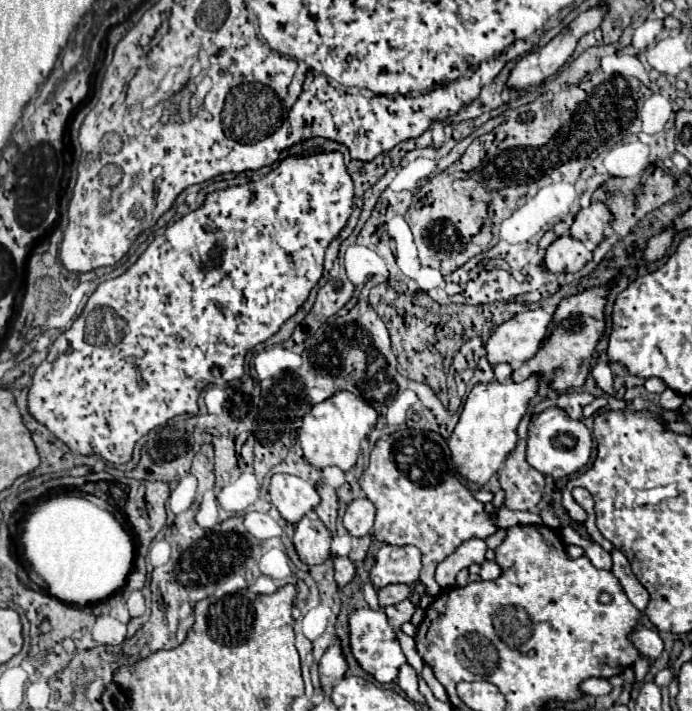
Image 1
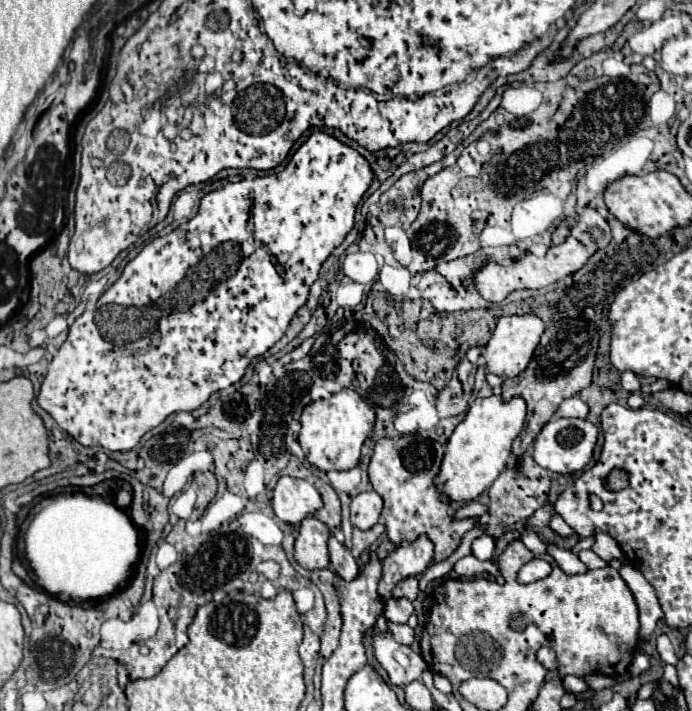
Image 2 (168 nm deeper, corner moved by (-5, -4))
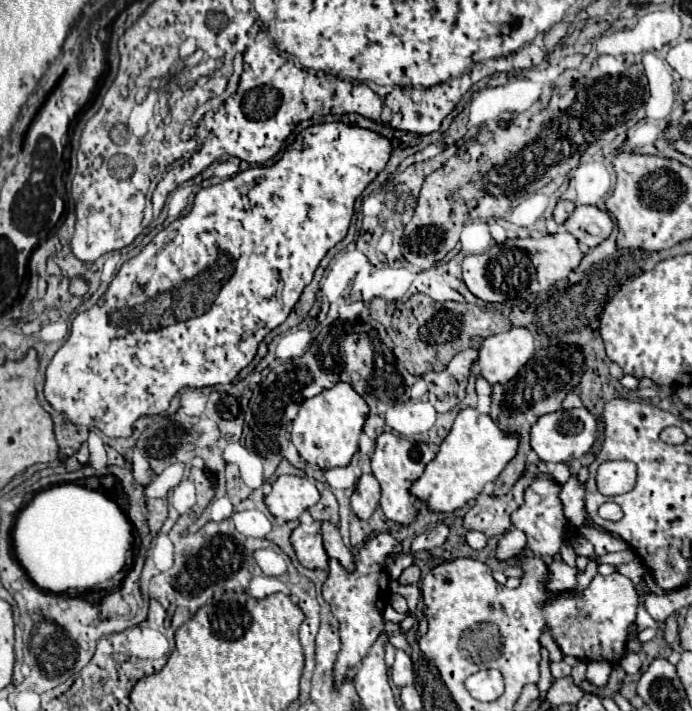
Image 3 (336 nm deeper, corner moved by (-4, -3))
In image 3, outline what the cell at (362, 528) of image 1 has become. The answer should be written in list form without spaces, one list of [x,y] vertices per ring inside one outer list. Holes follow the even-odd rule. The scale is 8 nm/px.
[[[362,474],[350,500],[352,512],[360,520],[368,520],[378,508],[378,502],[380,502],[380,484],[372,474]]]

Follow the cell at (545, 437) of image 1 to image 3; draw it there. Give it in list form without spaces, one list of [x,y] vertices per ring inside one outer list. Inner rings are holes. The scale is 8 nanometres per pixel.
[[[572,408],[568,412],[552,412],[544,414],[532,426],[532,450],[544,462],[570,462],[574,458],[582,458],[596,440],[596,418],[586,408]]]

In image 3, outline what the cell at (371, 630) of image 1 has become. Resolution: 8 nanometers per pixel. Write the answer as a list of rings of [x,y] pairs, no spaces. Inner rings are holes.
[[[396,650],[396,660],[394,660],[394,666],[392,666],[392,680],[400,688],[414,682],[412,658],[404,650]]]

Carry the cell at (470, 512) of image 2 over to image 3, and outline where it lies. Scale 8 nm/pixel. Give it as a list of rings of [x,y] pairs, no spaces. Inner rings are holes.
[[[444,522],[436,524],[436,526],[432,526],[432,528],[426,528],[422,534],[418,534],[418,536],[414,538],[414,542],[410,544],[410,552],[412,552],[412,554],[418,554],[418,552],[424,552],[424,550],[440,548],[440,546],[446,542],[448,532],[450,532],[450,528],[448,528]]]

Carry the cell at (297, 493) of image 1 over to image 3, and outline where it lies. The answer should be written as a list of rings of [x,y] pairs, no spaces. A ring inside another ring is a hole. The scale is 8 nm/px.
[[[278,476],[272,492],[264,498],[268,510],[278,520],[298,520],[302,512],[320,500],[318,488],[304,476]]]

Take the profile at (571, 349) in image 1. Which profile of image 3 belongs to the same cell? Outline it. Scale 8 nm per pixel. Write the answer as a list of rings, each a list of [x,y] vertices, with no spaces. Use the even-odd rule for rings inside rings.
[[[556,344],[548,348],[538,348],[534,356],[528,360],[528,364],[522,366],[522,370],[516,374],[514,380],[492,386],[492,410],[490,416],[498,422],[502,430],[518,430],[520,432],[520,446],[516,456],[508,462],[504,472],[498,476],[494,494],[506,494],[516,480],[522,476],[526,468],[526,454],[530,452],[530,428],[536,424],[536,420],[544,414],[556,412],[562,408],[562,400],[566,394],[570,394],[580,378],[584,374],[584,354],[576,344]]]

